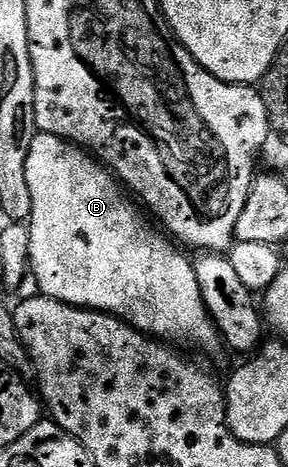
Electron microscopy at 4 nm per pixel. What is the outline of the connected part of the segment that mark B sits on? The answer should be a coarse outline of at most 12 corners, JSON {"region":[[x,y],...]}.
{"region":[[79,145],[26,159],[37,290],[208,353],[196,266]]}

